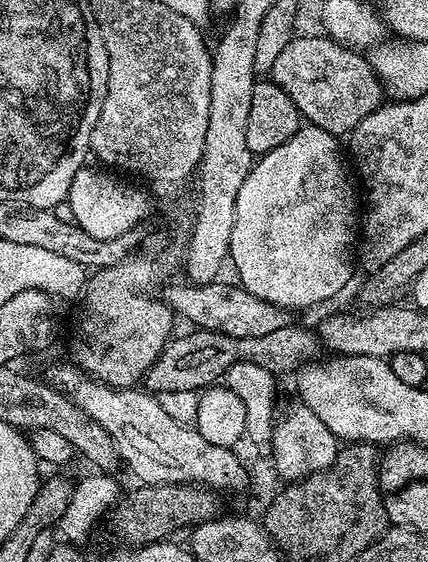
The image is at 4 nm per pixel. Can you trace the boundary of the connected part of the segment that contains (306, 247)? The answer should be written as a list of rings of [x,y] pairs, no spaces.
[[[311,124],[301,125],[301,128],[298,132],[294,132],[294,136],[290,136],[290,140],[286,140],[286,144],[278,144],[278,148],[274,148],[270,152],[266,152],[265,154],[259,155],[252,163],[252,171],[248,173],[246,176],[246,180],[242,180],[242,188],[238,188],[238,200],[234,204],[234,232],[230,232],[230,244],[228,245],[228,256],[230,259],[230,266],[233,266],[236,269],[236,274],[238,277],[239,285],[243,286],[246,292],[252,293],[254,296],[258,297],[258,299],[262,301],[266,301],[271,305],[281,306],[281,308],[285,308],[287,310],[297,310],[296,308],[304,308],[306,306],[316,306],[319,302],[324,302],[327,298],[332,298],[335,294],[340,294],[344,289],[348,286],[348,281],[352,278],[352,262],[354,266],[354,259],[358,254],[358,206],[356,210],[356,194],[358,198],[358,190],[354,185],[352,187],[352,182],[348,179],[348,170],[349,167],[346,165],[344,167],[344,162],[340,159],[340,146],[338,143],[337,135],[331,134],[330,132],[326,132],[322,128],[318,128],[317,126]]]

